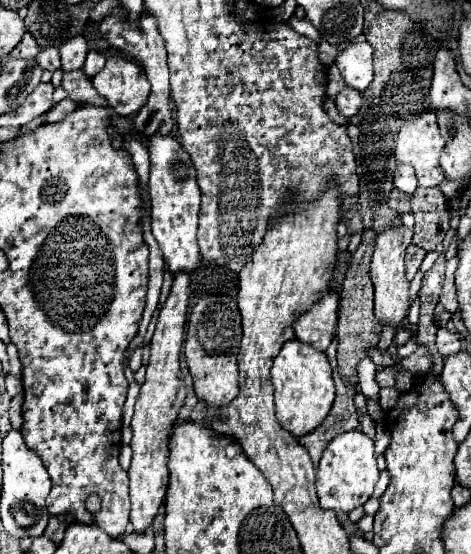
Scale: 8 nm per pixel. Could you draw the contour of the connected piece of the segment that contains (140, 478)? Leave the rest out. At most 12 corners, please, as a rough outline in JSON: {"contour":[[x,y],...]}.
{"contour":[[188,274],[174,276],[132,416],[130,524],[152,526],[186,398]]}

